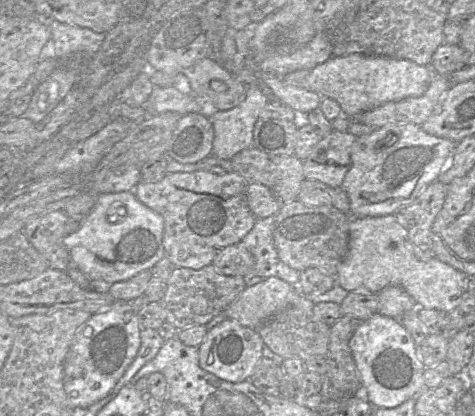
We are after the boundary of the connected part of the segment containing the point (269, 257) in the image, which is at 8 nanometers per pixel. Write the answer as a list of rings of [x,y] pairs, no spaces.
[[[271,215],[267,218],[256,219],[253,228],[240,242],[253,255],[255,261],[255,266],[252,272],[252,274],[255,276],[251,278],[245,278],[247,287],[260,283],[263,279],[272,276],[278,277],[293,286],[298,286],[300,272],[294,270],[280,260],[274,244],[273,234],[276,218],[276,215]]]

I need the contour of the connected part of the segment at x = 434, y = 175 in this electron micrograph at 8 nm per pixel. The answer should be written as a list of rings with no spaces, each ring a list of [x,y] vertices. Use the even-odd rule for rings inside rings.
[[[414,123],[386,124],[371,133],[357,137],[352,148],[351,163],[342,182],[346,191],[352,217],[374,217],[394,215],[401,208],[410,205],[429,184],[436,181],[448,164],[456,143],[426,133],[421,126]],[[388,135],[395,135],[397,141],[385,146],[383,140]]]

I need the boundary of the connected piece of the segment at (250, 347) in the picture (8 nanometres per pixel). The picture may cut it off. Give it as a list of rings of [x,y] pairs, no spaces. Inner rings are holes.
[[[227,318],[207,331],[204,340],[198,346],[200,367],[221,380],[240,383],[249,380],[258,361],[262,358],[264,342],[257,329],[240,325]]]

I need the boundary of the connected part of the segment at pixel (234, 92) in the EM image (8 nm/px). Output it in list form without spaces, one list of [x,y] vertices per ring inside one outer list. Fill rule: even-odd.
[[[204,58],[184,69],[190,94],[204,102],[203,113],[210,118],[216,111],[227,111],[240,104],[246,97],[247,86],[239,82],[215,59]]]

